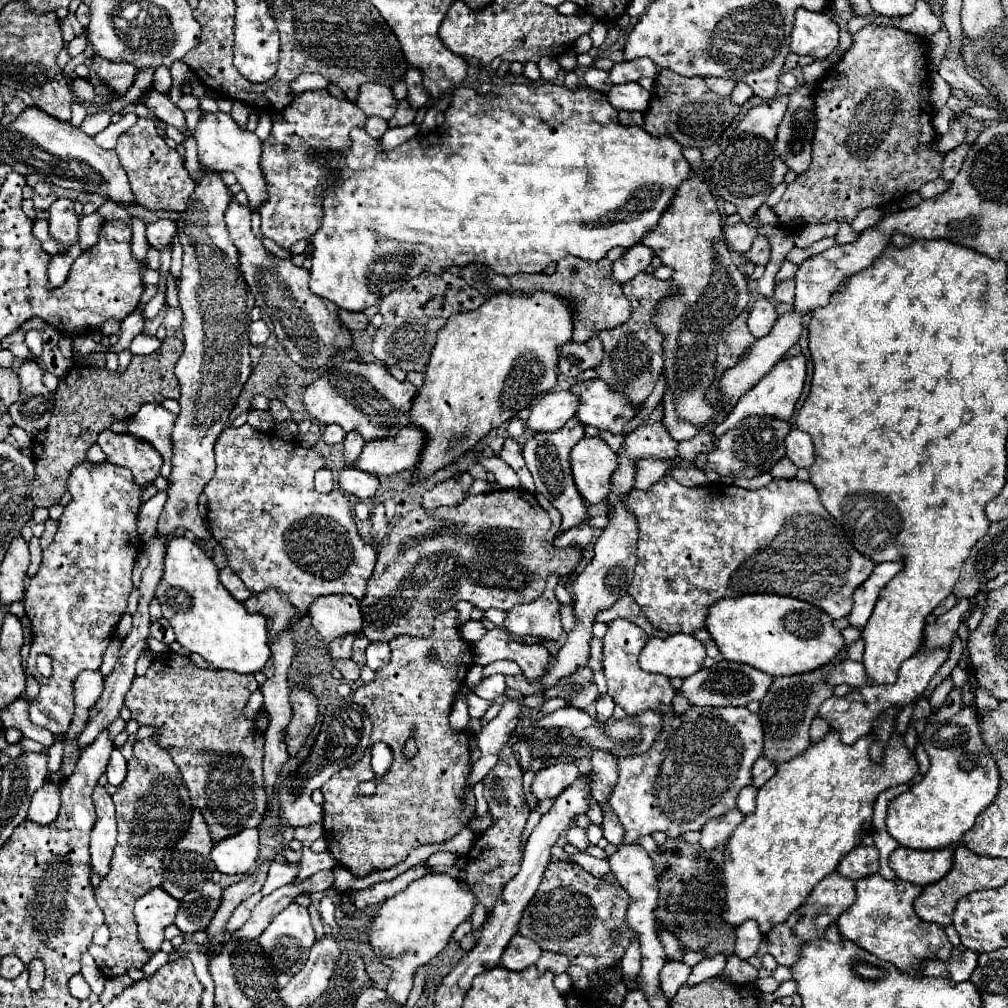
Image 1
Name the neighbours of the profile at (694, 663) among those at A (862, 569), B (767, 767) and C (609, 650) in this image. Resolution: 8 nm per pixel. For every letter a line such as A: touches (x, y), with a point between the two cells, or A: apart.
A: touches (681, 632)
B: apart
C: touches (643, 668)

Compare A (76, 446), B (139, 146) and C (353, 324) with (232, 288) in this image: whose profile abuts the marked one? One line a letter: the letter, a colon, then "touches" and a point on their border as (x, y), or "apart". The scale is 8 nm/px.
A: touches (174, 369)
B: touches (188, 199)
C: apart

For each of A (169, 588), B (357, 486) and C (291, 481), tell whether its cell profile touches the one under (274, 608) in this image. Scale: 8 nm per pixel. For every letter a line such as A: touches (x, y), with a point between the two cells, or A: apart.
A: touches (261, 617)
B: apart
C: touches (284, 594)

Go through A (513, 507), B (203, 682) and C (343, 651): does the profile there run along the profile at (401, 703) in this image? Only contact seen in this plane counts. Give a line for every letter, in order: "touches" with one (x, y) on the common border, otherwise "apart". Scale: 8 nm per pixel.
A: touches (430, 631)
B: apart
C: apart

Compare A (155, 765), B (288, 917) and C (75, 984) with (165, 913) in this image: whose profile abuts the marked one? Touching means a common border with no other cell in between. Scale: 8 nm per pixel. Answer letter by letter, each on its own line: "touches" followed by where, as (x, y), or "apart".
A: touches (136, 920)
B: apart
C: apart

